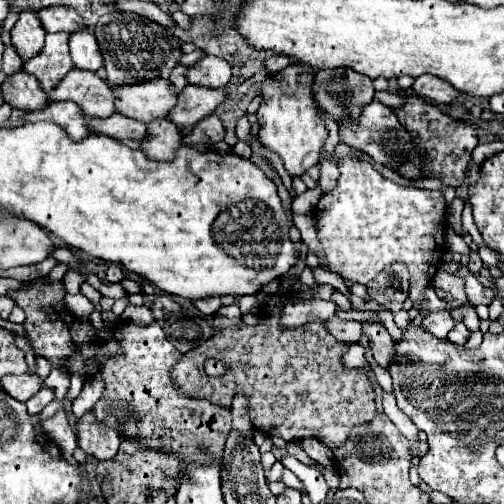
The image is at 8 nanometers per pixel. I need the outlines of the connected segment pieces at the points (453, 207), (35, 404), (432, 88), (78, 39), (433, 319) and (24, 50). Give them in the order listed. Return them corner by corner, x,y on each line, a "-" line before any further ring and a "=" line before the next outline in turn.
458,196
452,200
452,204
448,204
448,210
446,210
446,220
448,220
448,226
452,228
452,232
456,234
464,234
464,228
462,228
462,210
464,210
464,200
460,200
=
42,388
36,396
32,396
32,398
26,402
26,408
28,408
28,412
34,416
34,414
38,414
50,400
54,400
54,392
52,392
50,388
=
434,76
416,78
412,92
438,104
450,104
458,96
458,90
452,84
446,84
446,80
438,80
=
82,28
70,34
70,54
72,54
74,66
80,70
98,72
100,68
104,68
104,60
102,60
98,42
90,28
=
442,310
442,312
432,312
430,316
424,318
422,326
432,332
436,338
446,338
448,332
454,328
454,318
450,316
448,310
=
24,10
12,28
12,46
18,52
18,56
26,62
44,48
44,28
40,26
38,14
34,10

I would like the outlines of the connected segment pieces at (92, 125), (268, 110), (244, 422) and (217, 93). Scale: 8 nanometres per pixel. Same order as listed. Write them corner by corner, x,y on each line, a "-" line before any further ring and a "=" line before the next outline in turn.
114,112
114,116
110,118
90,118
88,120
88,128
90,132
102,134
102,136
110,136
114,140
124,140
124,138
132,138
132,140
144,140
146,138
146,124
126,118
118,112
=
288,64
284,70
268,76
260,86
262,104
258,108
260,132
258,140
262,146
278,152
290,176
302,176
308,168
320,162
320,150
328,138
322,110
318,108
312,92
314,74
300,64
=
236,392
234,400
232,400
232,428
238,430
244,436
252,436
254,434
254,426
250,424
246,398
242,396
242,392
=
186,86
178,92
178,104
170,110
170,120
180,132
188,132
196,122
210,116
218,104
226,100
226,88
210,90
202,86

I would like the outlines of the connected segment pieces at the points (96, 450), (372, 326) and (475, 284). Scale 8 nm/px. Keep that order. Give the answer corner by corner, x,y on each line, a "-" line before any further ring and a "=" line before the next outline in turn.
88,412
78,424
78,446
96,460
114,458
120,446
120,434
112,428
100,424
94,412
=
362,322
362,334
370,342
370,350
382,368
388,368
394,354
394,342
386,328
378,322
=
460,268
458,276
462,276
466,280
466,294
468,294
472,306
478,306
478,304
488,306
496,298
496,292
492,288
484,286
482,282
478,282
478,278
468,272
468,268

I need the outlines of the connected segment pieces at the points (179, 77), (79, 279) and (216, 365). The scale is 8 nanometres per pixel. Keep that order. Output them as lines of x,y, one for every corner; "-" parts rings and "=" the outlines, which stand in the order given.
178,64
178,68
174,68
174,72
170,72
170,84
174,84
174,88
178,88
178,90
182,90
188,82
186,82
186,66
180,66
=
68,270
68,274
64,276
64,284
70,294
78,294
82,282
86,282
86,274
82,274
78,270
=
208,358
204,366
206,366
206,374
208,374
208,376
222,376
222,374
226,374
226,366
224,366
224,362
220,362
220,360

